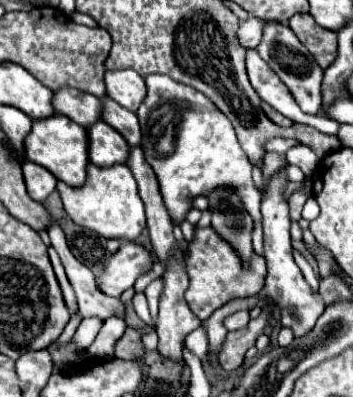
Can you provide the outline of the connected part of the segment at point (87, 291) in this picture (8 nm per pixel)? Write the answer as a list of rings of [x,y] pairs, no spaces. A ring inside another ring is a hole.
[[[51,220],[47,232],[49,232],[53,248],[57,250],[59,258],[61,258],[61,262],[65,266],[67,278],[69,278],[73,290],[75,290],[81,316],[83,318],[99,316],[103,320],[109,318],[109,316],[115,316],[115,314],[123,316],[123,304],[117,298],[107,296],[105,292],[101,292],[99,286],[97,286],[97,280],[95,280],[95,274],[71,254],[59,222]]]

